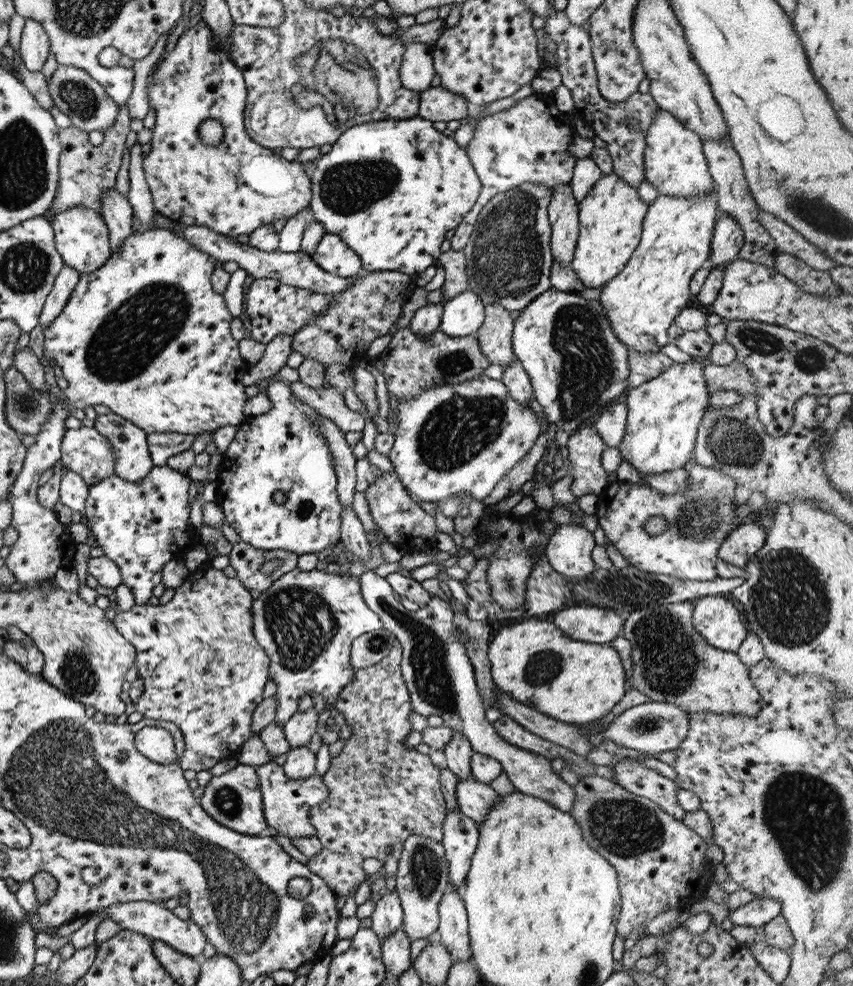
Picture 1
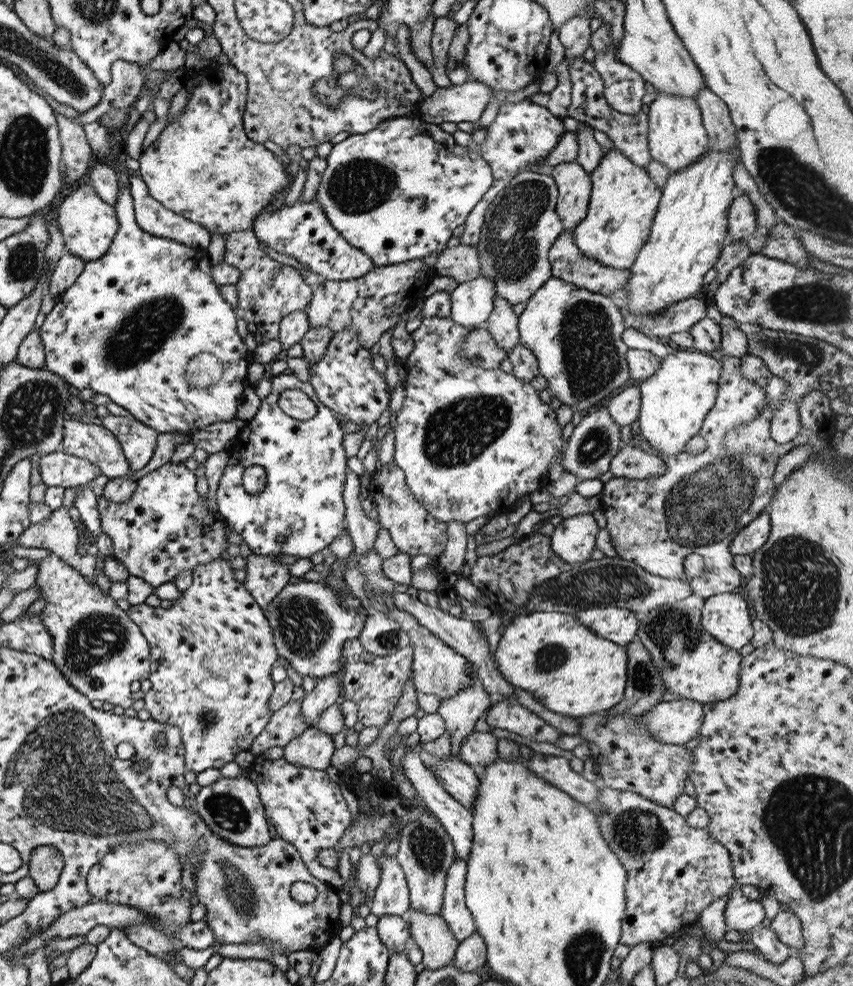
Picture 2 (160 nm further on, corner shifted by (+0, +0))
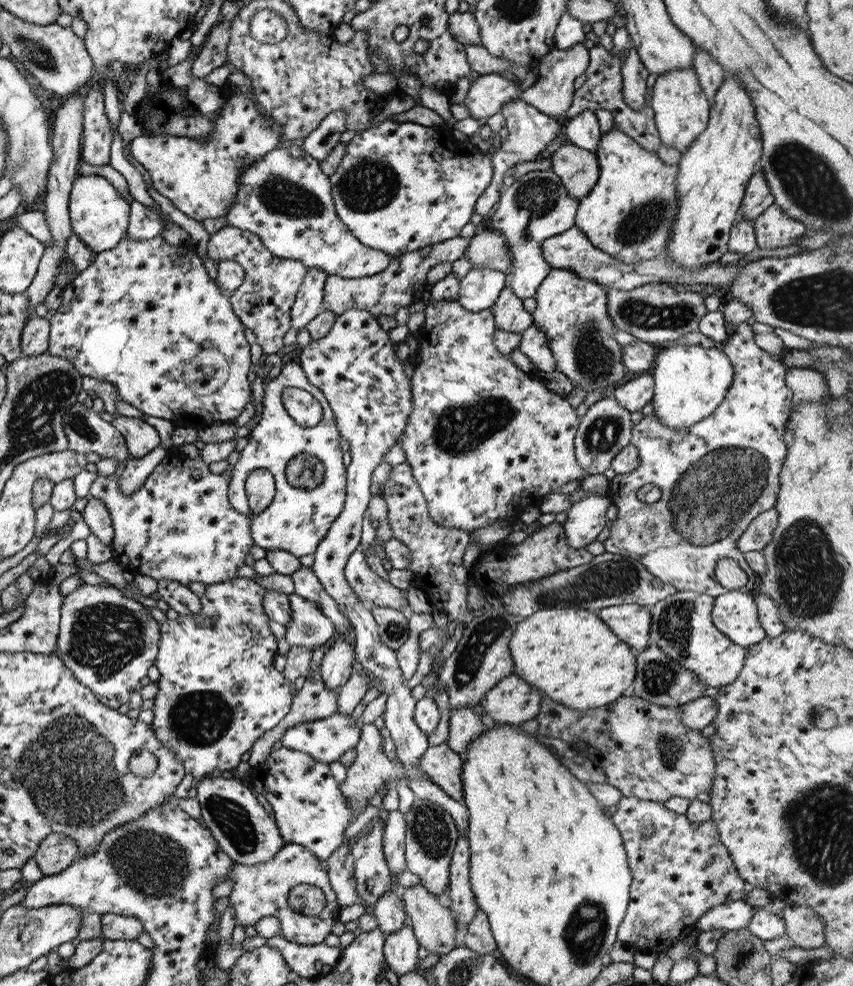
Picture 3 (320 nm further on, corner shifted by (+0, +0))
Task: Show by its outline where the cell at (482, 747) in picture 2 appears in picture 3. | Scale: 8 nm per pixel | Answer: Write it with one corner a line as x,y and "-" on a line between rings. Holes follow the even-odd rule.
465,706
465,708
449,710
446,743
458,755
463,754
471,740
484,730
485,727
481,719
475,715
473,708

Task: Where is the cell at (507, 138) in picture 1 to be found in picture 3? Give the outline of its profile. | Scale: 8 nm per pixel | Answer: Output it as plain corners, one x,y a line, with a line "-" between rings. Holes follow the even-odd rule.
520,98
503,103
500,113
505,120
505,127
509,131
509,135
501,139
499,148
491,156
490,162
493,168
493,178
491,178
491,182
485,188
483,194
477,197
474,204
474,213
483,216
484,219
486,219
498,202
500,193
503,190
502,179
505,176
505,172
517,164
537,159
537,154
545,150
545,147
561,131
563,124
557,121
557,119
539,112
539,109
527,104
527,102

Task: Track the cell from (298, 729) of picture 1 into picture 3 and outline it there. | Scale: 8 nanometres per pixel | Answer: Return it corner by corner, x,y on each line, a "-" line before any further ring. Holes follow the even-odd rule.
341,634
331,642
331,646
325,649
319,669
319,678
326,684
329,690
338,690
351,674
353,663
353,650
347,640
341,638

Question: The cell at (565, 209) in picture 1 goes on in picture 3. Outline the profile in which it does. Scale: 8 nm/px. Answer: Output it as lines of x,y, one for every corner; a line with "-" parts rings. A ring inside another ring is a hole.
565,140
551,156
551,172
561,180
567,196
578,200
587,196
598,178
596,154
577,148

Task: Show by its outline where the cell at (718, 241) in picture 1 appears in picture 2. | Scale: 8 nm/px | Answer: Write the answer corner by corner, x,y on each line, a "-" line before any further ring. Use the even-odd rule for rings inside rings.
735,193
727,212
727,239
745,240
756,227
755,210
749,197
747,194

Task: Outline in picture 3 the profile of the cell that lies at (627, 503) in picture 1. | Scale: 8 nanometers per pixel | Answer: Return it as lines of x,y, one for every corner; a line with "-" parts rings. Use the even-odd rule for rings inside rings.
749,321
735,325
734,331
729,334
723,344
720,345
721,351
728,356
729,362
733,367
733,380
723,400
717,405
717,408
714,408
707,416
704,416
699,423
689,426
687,430
677,430
677,432
671,430
671,428
661,426
660,420
653,413
644,416
635,426
632,426
629,440
629,445
633,445
637,449
638,465
627,474
612,477
609,480
608,489
605,492
605,494
611,498
615,508
617,508
615,519
607,525
610,529
609,535
602,542
605,552
609,554
620,554
621,556
638,560
653,576
656,576
659,580
667,584
671,584
677,591
695,591
712,597
717,597
719,594
727,592
728,590
723,588
715,578
713,570
716,562
724,558
732,558
735,560
747,575
748,585
741,586
741,588
738,588
739,591
751,593
754,585
758,583
759,574
751,571
747,563
745,563
743,553
737,548
737,539
741,536
741,533
745,530
745,527
750,523
751,519
754,519
758,514
774,507
779,490
780,470
784,458
786,457
786,444
782,438
784,428
787,426
786,420
788,420
790,411
792,390
788,389
785,384
787,368
779,359
774,359
769,353
757,346
751,334
750,325
751,323
-
645,484
652,484
661,490
661,496
658,501
646,504
635,497
637,489
640,486
645,486

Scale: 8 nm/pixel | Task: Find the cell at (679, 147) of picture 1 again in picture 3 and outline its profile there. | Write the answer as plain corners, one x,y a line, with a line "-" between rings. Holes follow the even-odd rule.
694,68
675,69
657,75
650,99
648,103
654,112
661,145
675,148
679,154
683,154
695,137
703,132
708,121
709,102
699,86

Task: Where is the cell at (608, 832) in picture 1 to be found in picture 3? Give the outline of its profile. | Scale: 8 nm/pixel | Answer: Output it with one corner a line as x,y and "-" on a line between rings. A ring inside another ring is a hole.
622,796
611,814
619,829
631,873
628,904
616,930
616,940
631,947
634,952
657,955
673,944
694,935
694,922
709,908
744,899
747,883
738,875
727,849
720,841
715,824
709,821
692,823
684,814
671,812
649,800

